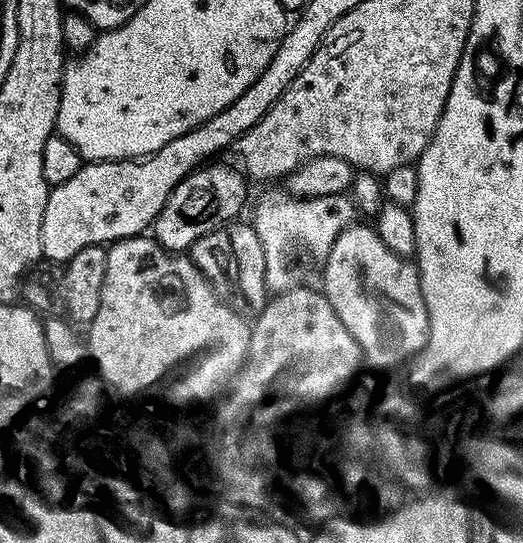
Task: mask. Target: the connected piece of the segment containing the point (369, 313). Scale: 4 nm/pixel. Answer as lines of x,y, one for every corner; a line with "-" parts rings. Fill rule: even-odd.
353,223
334,239
326,249
328,258
324,261
324,298
334,307
338,319
346,323
346,331
354,335
358,347
364,353
364,360
376,369
400,369
407,361
421,356
428,342
428,308
422,295
420,270
409,258
394,255
382,239
378,239
371,224

